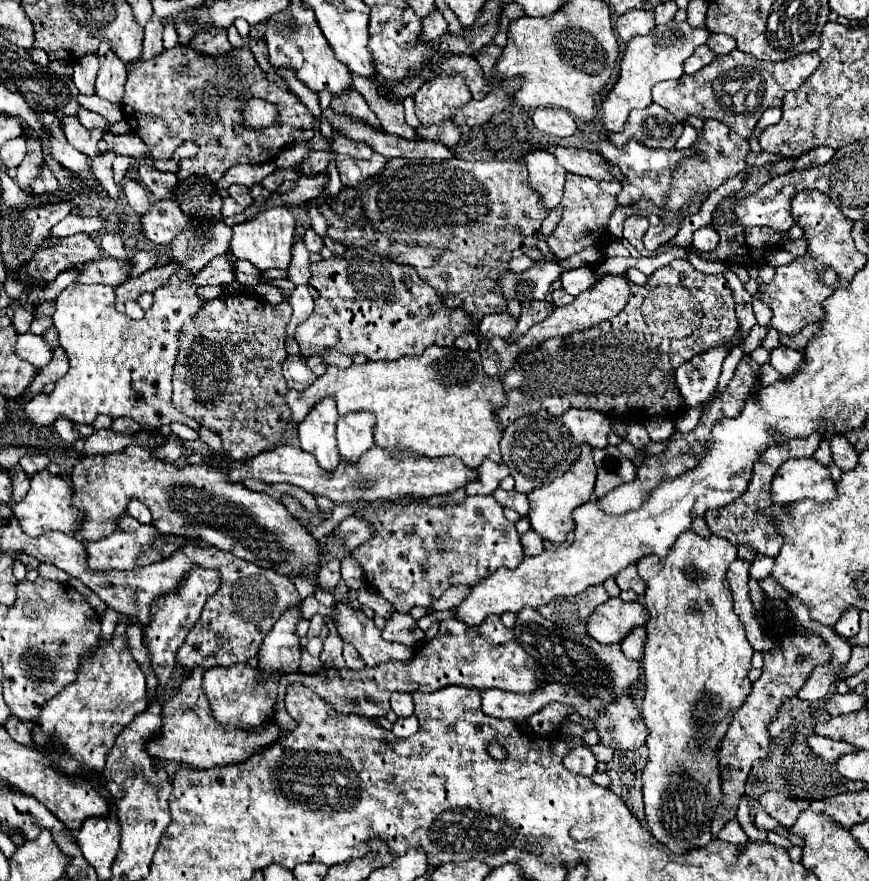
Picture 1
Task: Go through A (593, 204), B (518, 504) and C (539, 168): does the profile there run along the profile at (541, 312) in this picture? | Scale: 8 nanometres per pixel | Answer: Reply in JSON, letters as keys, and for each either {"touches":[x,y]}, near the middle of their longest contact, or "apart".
{"A":"apart","B":"apart","C":"apart"}

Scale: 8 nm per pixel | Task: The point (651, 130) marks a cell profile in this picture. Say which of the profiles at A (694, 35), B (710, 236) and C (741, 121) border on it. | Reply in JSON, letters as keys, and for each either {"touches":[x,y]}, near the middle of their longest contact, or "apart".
{"A":{"touches":[627,118]},"B":"apart","C":{"touches":[669,111]}}

